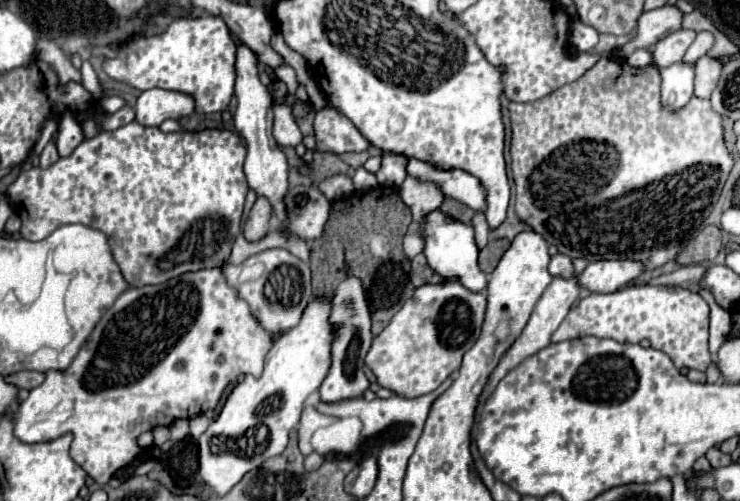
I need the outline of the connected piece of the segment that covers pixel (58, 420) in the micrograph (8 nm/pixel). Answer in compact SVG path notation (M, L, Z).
M220 267L184 273L166 285L126 289L94 327L72 365L64 373L48 371L44 383L4 415L12 413L14 435L22 443L44 443L72 433L70 457L96 483L104 485L138 455L136 437L140 433L214 409L230 381L238 379L238 375L250 373L258 377L262 373L270 347L272 335L252 317L248 303L238 299L236 291L226 285Z

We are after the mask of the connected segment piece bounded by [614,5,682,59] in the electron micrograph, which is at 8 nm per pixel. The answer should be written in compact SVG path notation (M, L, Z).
M664 5L654 11L646 11L640 15L640 21L636 25L636 35L624 43L622 47L614 49L616 57L628 59L628 55L636 49L648 49L656 41L664 39L668 33L674 33L682 27L682 11L678 7Z

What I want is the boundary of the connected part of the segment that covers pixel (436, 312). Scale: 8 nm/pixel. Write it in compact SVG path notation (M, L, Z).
M458 281L418 287L414 295L402 305L402 309L392 317L392 321L384 327L384 331L378 337L374 337L372 349L366 355L366 365L376 375L376 383L408 399L434 391L448 375L460 369L464 353L476 343L480 335L484 311L486 311L486 295L472 293Z

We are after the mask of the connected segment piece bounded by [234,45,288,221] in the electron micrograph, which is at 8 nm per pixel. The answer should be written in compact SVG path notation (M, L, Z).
M240 45L238 53L236 53L236 75L238 75L236 77L236 101L238 101L238 107L234 113L234 125L236 125L236 131L242 135L242 139L246 141L246 149L248 149L246 163L244 163L244 173L246 173L248 185L258 195L264 195L272 203L274 213L280 217L280 221L286 221L284 195L288 191L288 163L286 163L286 157L284 157L282 149L278 147L276 139L272 137L272 121L274 121L272 95L260 83L256 63L258 63L256 55L246 45Z

